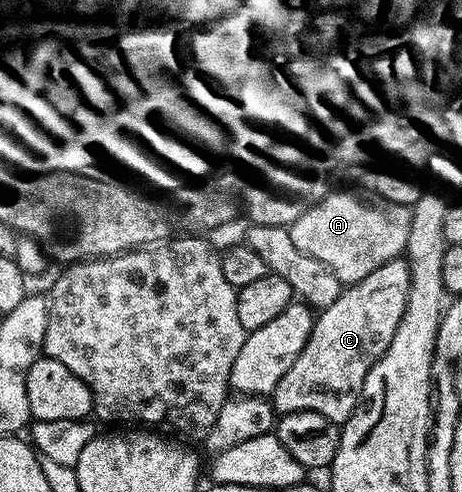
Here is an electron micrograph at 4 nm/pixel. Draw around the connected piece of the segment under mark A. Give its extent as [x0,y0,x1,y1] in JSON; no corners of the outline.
[288,189,412,284]

